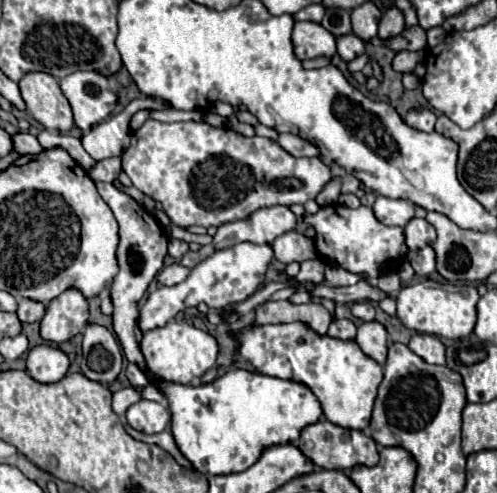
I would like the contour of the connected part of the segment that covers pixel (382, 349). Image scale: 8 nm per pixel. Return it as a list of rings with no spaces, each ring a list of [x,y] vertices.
[[[379,321],[363,323],[357,329],[355,343],[361,347],[365,355],[375,359],[379,365],[385,365],[387,359],[387,331]]]

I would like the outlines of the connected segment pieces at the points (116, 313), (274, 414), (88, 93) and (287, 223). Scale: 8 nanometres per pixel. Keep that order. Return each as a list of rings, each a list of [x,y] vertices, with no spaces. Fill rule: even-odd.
[[[97,183],[97,191],[103,197],[103,201],[111,207],[117,223],[119,223],[119,247],[117,247],[117,263],[119,263],[119,273],[111,281],[111,303],[113,303],[113,329],[115,335],[119,337],[119,343],[123,347],[125,357],[131,363],[137,363],[141,369],[145,369],[145,361],[141,355],[141,329],[137,325],[139,317],[139,301],[143,299],[149,283],[155,279],[159,269],[163,267],[163,259],[167,255],[167,245],[169,237],[165,229],[153,219],[149,211],[145,211],[133,197],[117,189],[113,183]]]
[[[231,369],[223,377],[215,379],[213,383],[191,387],[191,385],[177,385],[177,383],[161,383],[159,389],[169,399],[171,409],[171,429],[181,453],[191,461],[191,465],[199,473],[211,475],[225,475],[225,473],[239,473],[249,469],[267,447],[285,445],[297,441],[301,429],[313,425],[321,419],[323,409],[313,391],[307,385],[295,381],[283,381],[277,377],[267,377],[261,373],[249,373],[243,369]]]
[[[77,71],[59,79],[61,91],[71,103],[79,129],[89,129],[111,115],[117,105],[117,91],[97,71]]]
[[[275,205],[275,207],[257,209],[247,219],[221,225],[217,229],[217,233],[213,235],[213,241],[209,245],[203,245],[199,251],[187,251],[181,259],[181,265],[191,269],[197,263],[211,257],[215,251],[235,245],[235,243],[241,243],[241,241],[271,243],[281,233],[295,229],[295,225],[297,225],[297,217],[291,213],[289,207]]]

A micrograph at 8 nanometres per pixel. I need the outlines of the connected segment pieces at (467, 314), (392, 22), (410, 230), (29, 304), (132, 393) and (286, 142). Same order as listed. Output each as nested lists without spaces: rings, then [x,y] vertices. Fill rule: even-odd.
[[[413,283],[399,291],[397,295],[397,317],[399,321],[417,333],[439,335],[445,339],[461,339],[473,333],[477,311],[475,305],[479,301],[477,285],[437,285],[431,287],[427,283]]]
[[[395,5],[389,7],[389,9],[385,11],[385,15],[381,17],[379,37],[381,37],[381,39],[395,37],[395,35],[399,35],[403,29],[405,29],[405,17],[403,17],[401,9],[397,9]]]
[[[411,219],[405,227],[403,227],[403,233],[405,233],[405,245],[411,249],[411,251],[417,251],[417,249],[423,249],[425,245],[433,243],[437,239],[437,233],[433,229],[433,225],[429,225],[427,219]]]
[[[19,299],[19,309],[17,317],[23,323],[35,323],[41,321],[45,315],[45,305],[39,301],[29,301],[29,299]]]
[[[127,387],[127,389],[119,389],[113,393],[113,411],[117,415],[125,413],[133,403],[137,403],[141,399],[141,393],[133,387]]]
[[[283,133],[279,135],[277,143],[287,151],[291,153],[293,157],[317,157],[319,151],[315,145],[311,145],[309,141],[297,137],[297,135],[289,135],[289,133]]]

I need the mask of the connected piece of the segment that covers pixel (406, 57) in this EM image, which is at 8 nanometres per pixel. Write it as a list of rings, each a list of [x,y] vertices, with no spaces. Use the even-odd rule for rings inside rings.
[[[401,51],[397,53],[397,57],[393,59],[393,69],[399,73],[409,73],[413,71],[416,65],[423,58],[423,54],[411,51]]]

